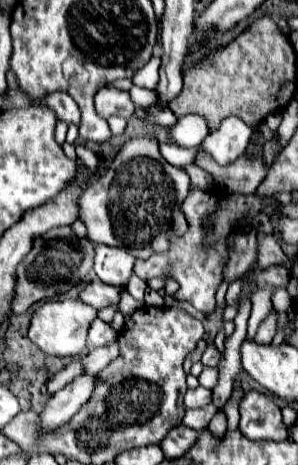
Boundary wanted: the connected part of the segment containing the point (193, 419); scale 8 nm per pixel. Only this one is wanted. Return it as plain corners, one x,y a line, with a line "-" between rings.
209,404
209,406
199,408
199,410
187,410
185,416
183,416
183,424
199,432
199,430
207,428
207,424
209,424
209,420
213,418
215,410
217,410
215,404

